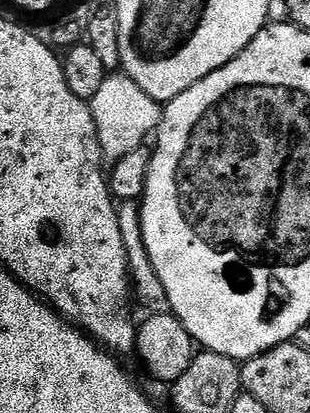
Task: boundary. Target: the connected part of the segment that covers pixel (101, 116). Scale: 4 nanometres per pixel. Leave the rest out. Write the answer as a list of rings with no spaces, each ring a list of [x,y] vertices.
[[[124,72],[110,73],[103,80],[99,92],[95,92],[95,96],[88,103],[89,110],[93,113],[93,119],[95,120],[101,153],[109,160],[127,156],[127,152],[135,152],[135,148],[146,145],[147,139],[145,137],[148,134],[150,137],[157,127],[161,125],[162,103],[157,102],[151,96],[147,96],[147,92],[143,92],[143,88],[139,88],[139,84],[135,84],[135,80],[131,80]]]

